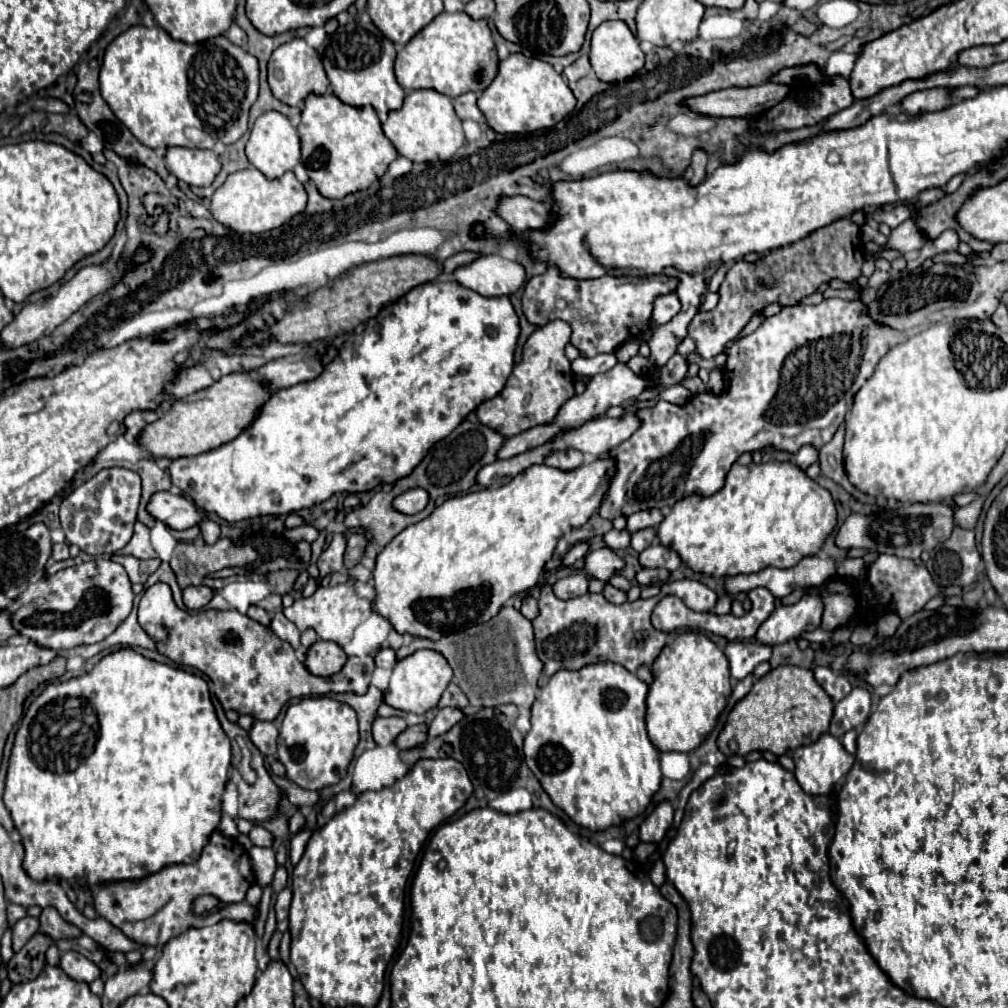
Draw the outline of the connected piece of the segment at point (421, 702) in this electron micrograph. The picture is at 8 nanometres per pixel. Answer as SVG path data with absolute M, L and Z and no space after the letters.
M418 650L412 656L398 660L398 664L394 666L390 676L390 686L384 692L384 702L396 710L414 712L422 716L430 708L438 706L450 680L452 680L452 668L444 660L444 656L440 656L434 650Z

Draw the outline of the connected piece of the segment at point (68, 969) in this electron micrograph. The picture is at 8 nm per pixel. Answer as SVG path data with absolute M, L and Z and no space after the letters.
M74 950L62 954L60 968L70 978L74 978L78 982L88 982L90 984L92 980L96 980L100 976L100 968L94 962L90 962L86 956L82 956L80 952L74 952Z

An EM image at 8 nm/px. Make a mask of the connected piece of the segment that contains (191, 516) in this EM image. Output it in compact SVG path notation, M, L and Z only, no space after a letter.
M168 490L152 494L146 510L154 520L164 522L172 530L186 530L190 526L196 526L200 520L200 512L190 498L172 494Z

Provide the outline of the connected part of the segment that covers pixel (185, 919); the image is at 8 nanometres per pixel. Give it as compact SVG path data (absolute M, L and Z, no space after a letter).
M218 830L212 832L196 864L174 864L138 882L110 882L94 888L94 908L98 916L120 928L130 940L142 946L164 946L172 936L184 934L188 928L202 928L204 916L194 912L194 900L210 894L224 904L242 902L246 890L254 882L248 852Z

